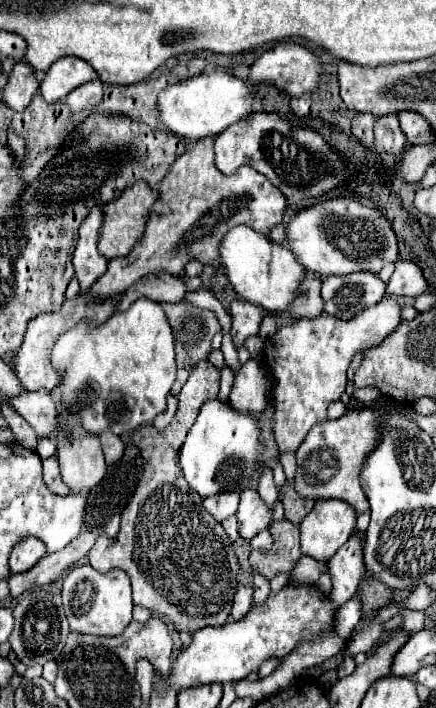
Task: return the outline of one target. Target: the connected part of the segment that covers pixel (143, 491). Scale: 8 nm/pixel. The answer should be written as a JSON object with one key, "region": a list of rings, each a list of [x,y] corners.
{"region":[[[204,360],[192,370],[188,382],[180,390],[178,410],[176,410],[172,422],[160,432],[150,424],[140,426],[140,428],[136,428],[136,432],[132,432],[132,442],[140,450],[142,460],[144,460],[142,478],[136,486],[128,506],[120,514],[120,530],[118,530],[116,540],[112,542],[110,538],[98,538],[88,554],[88,562],[100,572],[108,572],[112,568],[126,570],[132,580],[134,604],[144,606],[150,612],[164,614],[174,624],[176,630],[188,632],[188,634],[192,634],[204,626],[226,624],[230,618],[232,598],[234,598],[234,592],[238,586],[238,582],[236,582],[238,560],[234,554],[234,546],[232,546],[230,538],[226,536],[222,524],[216,522],[208,512],[204,512],[202,498],[196,496],[196,492],[192,492],[192,488],[184,480],[182,468],[178,464],[178,450],[180,450],[180,444],[184,442],[184,436],[188,434],[188,428],[194,424],[202,404],[206,400],[216,398],[218,390],[220,390],[220,372],[208,360]]]}

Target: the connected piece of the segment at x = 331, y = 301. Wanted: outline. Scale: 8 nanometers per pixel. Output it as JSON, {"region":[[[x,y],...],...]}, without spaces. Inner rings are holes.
{"region":[[[372,272],[326,276],[322,280],[324,312],[342,320],[350,320],[352,316],[356,316],[356,312],[378,304],[384,294],[384,282]]]}

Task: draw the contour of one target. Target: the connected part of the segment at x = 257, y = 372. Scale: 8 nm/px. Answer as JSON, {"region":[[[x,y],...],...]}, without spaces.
{"region":[[[258,360],[246,362],[236,374],[234,388],[230,394],[230,404],[238,412],[260,414],[270,396],[270,380],[266,376],[266,368]]]}

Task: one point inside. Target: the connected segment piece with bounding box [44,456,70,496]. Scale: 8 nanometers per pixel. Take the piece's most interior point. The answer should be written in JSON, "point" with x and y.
{"point":[52,478]}

